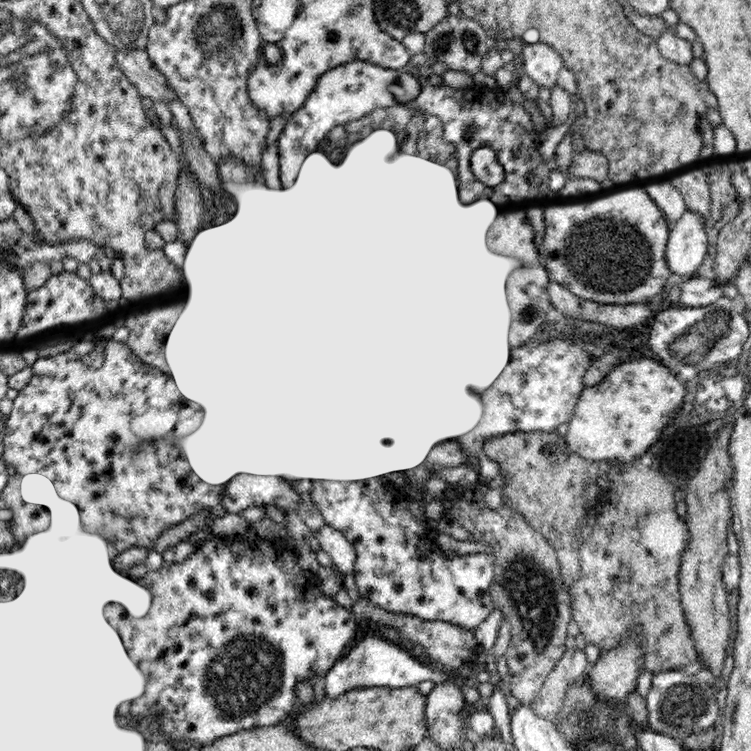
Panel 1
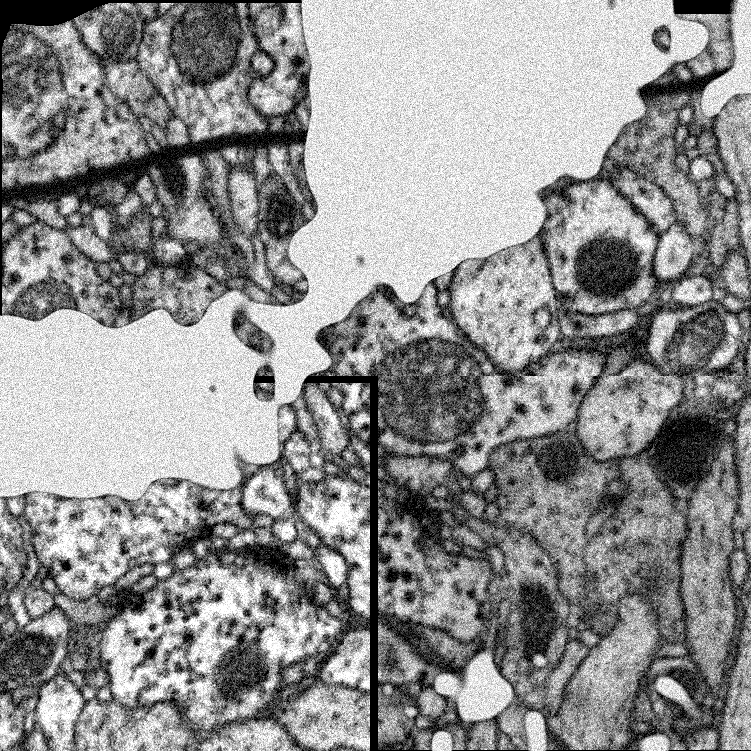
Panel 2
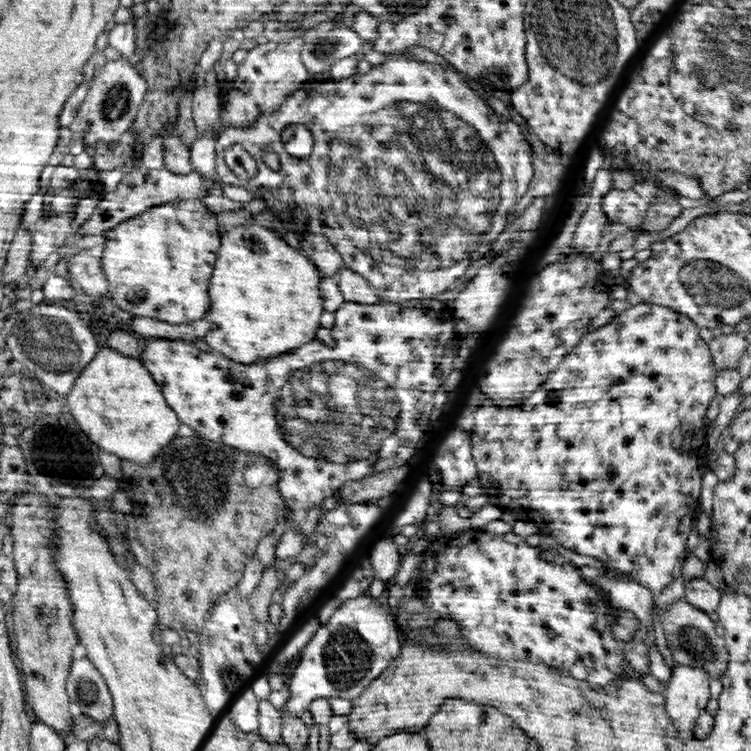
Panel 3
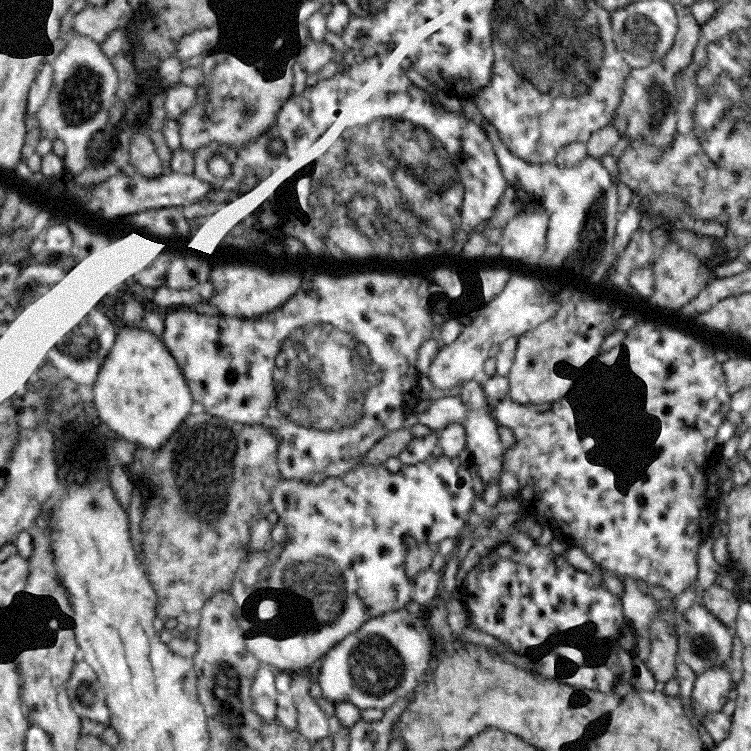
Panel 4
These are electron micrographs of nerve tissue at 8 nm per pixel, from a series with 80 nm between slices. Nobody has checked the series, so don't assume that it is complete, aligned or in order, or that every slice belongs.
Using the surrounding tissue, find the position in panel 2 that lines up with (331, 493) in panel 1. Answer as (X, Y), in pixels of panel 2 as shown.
(326, 509)

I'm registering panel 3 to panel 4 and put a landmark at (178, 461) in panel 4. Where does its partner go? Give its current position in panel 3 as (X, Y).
(166, 473)

